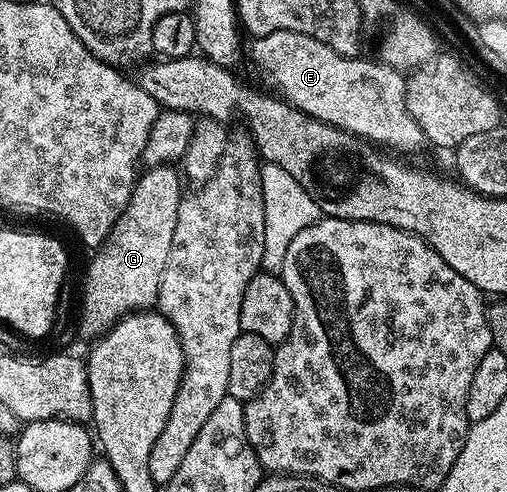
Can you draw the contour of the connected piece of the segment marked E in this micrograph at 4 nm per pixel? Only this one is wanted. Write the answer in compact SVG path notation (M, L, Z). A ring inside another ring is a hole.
M290 30L262 34L252 41L253 62L258 72L296 110L337 126L350 136L358 134L366 138L366 143L381 148L417 150L426 145L425 133L415 124L407 106L406 75L384 61L368 62L362 56L346 56L311 36Z

